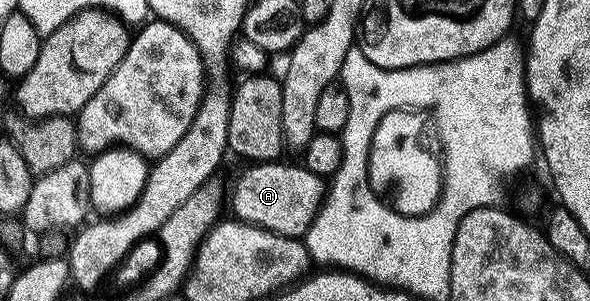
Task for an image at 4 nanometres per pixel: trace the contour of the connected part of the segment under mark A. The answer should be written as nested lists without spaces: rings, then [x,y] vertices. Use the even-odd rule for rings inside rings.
[[[287,162],[249,166],[232,191],[232,211],[237,220],[261,227],[282,237],[303,240],[324,206],[326,183],[303,165],[287,167]]]

